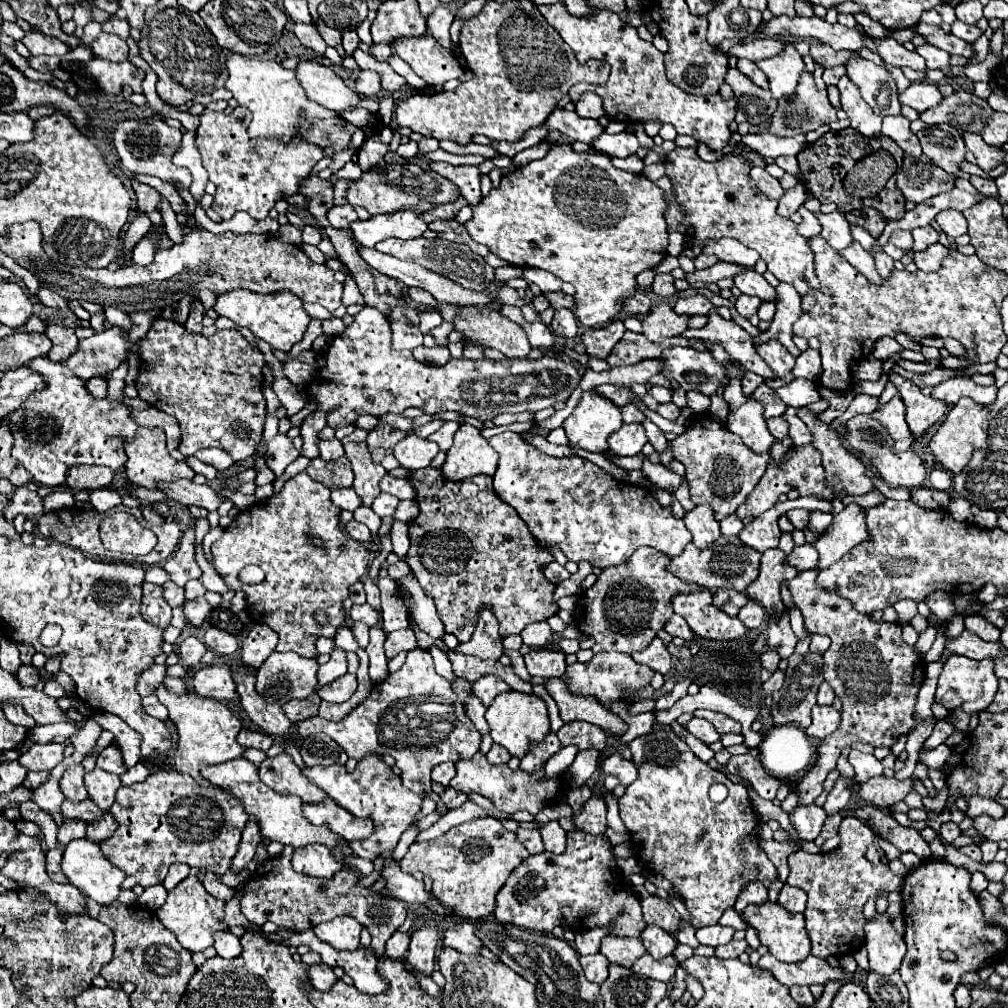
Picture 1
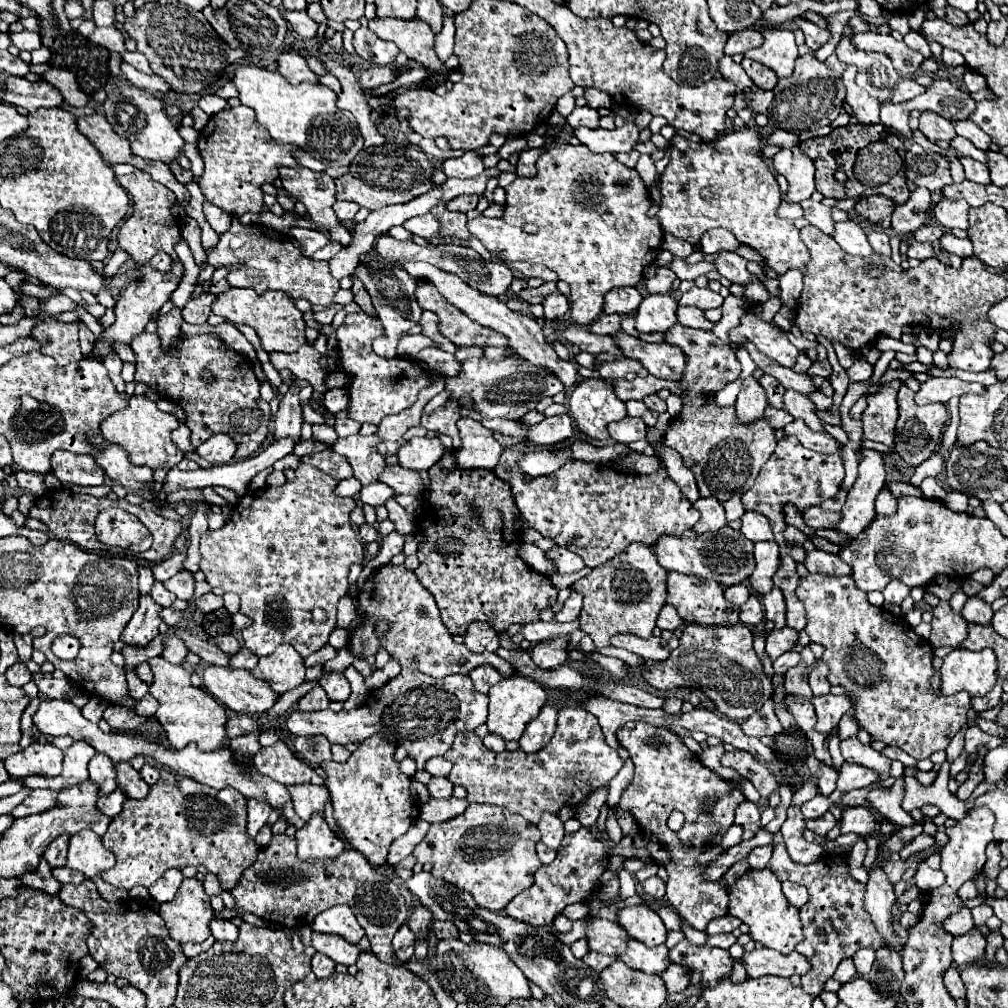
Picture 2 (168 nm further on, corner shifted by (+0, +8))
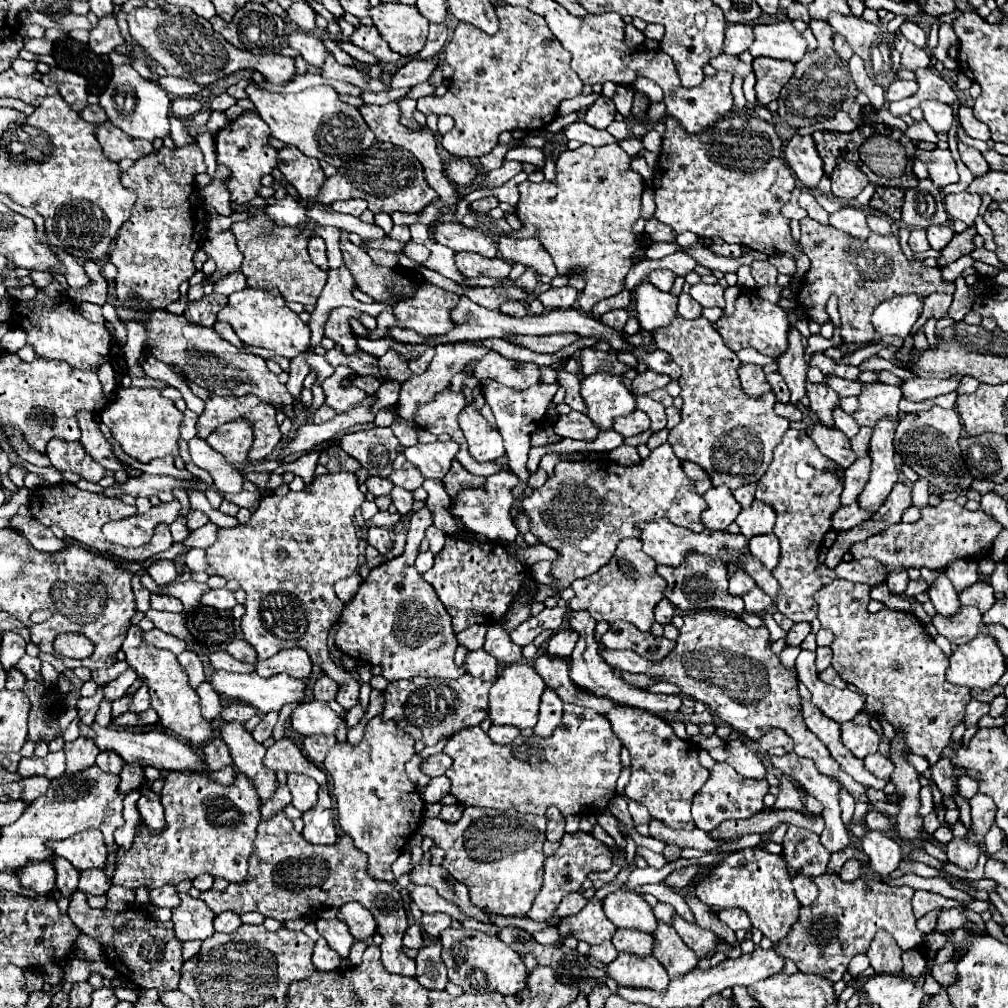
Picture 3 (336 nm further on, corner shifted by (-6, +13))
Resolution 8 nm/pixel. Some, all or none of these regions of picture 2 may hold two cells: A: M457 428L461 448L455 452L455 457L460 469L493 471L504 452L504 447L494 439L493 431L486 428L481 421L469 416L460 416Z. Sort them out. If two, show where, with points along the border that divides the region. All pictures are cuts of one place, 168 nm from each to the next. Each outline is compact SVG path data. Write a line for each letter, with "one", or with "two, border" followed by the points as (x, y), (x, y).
A: one

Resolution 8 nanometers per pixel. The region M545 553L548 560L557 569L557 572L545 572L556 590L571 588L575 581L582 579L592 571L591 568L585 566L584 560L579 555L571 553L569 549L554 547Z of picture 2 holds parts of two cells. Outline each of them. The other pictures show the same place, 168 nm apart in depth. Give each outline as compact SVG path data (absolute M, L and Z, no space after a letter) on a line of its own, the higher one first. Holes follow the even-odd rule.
M554 547L545 551L548 560L556 567L557 572L572 574L584 568L584 560L576 553L571 553L569 549Z
M584 566L583 569L572 574L563 574L560 572L545 572L545 575L547 575L548 579L551 579L551 582L553 582L553 586L556 587L556 590L561 590L568 589L568 587L571 588L572 584L574 584L575 581L582 579L582 577L585 577L586 574L589 574L591 571L591 568Z

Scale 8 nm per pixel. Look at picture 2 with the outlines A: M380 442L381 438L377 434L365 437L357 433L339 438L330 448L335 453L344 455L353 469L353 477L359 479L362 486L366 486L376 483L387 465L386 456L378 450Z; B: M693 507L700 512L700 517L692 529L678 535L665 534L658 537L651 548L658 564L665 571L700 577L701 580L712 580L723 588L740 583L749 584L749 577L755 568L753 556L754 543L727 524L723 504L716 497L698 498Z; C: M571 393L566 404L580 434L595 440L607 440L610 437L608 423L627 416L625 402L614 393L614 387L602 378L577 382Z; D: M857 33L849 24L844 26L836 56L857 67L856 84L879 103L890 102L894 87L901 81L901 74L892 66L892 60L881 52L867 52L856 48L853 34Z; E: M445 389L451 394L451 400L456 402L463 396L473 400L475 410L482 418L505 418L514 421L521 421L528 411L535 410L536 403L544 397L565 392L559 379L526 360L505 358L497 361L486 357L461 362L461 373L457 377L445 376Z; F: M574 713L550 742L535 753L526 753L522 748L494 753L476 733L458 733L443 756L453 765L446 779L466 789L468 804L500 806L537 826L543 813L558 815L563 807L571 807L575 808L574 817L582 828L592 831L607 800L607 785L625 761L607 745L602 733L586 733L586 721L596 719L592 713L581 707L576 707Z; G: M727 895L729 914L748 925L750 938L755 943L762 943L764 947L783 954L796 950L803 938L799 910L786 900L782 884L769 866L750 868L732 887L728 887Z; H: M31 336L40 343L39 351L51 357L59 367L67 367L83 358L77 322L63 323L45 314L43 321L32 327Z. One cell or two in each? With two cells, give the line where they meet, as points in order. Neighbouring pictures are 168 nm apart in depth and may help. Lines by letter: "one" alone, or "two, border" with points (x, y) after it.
A: one
B: two, border (726, 524), (717, 530), (706, 531), (701, 534), (697, 533), (693, 528)
C: one
D: one
E: one
F: two, border (606, 787), (599, 787), (582, 805), (578, 805), (575, 808)
G: one
H: one

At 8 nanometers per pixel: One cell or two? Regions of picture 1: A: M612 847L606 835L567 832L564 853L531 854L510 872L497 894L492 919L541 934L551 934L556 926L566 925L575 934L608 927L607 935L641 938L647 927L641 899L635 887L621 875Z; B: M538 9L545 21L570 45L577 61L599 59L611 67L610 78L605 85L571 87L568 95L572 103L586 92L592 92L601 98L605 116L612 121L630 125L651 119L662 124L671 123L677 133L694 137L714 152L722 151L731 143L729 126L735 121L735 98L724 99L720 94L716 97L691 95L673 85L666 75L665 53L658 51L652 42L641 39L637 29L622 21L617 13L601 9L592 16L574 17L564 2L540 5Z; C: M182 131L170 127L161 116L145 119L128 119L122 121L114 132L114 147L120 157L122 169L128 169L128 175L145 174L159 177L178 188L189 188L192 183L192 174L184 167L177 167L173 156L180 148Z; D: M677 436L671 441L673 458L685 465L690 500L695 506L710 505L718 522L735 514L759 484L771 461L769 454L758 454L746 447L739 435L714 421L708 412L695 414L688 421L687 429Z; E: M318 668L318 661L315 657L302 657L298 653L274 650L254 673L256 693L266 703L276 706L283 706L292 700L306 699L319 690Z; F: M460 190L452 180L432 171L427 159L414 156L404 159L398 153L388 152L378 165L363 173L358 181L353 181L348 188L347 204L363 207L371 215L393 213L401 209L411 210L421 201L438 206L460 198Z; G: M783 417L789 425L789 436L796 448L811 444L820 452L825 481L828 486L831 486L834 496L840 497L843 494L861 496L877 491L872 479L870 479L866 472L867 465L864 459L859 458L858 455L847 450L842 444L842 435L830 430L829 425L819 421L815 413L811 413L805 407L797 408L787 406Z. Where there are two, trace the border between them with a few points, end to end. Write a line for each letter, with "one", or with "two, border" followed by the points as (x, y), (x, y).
A: one
B: one
C: one
D: one
E: one
F: one
G: two, border (798, 408), (797, 414), (804, 421), (812, 436), (811, 443)

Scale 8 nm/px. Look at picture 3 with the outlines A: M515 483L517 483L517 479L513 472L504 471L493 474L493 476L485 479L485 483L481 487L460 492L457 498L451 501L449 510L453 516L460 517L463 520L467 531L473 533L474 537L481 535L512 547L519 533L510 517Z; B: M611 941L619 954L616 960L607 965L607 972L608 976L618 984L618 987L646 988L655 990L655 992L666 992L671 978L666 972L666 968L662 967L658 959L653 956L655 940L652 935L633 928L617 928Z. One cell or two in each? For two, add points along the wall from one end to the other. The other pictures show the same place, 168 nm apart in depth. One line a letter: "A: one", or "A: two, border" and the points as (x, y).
A: one
B: two, border (619, 953), (626, 951), (639, 958), (652, 955)

